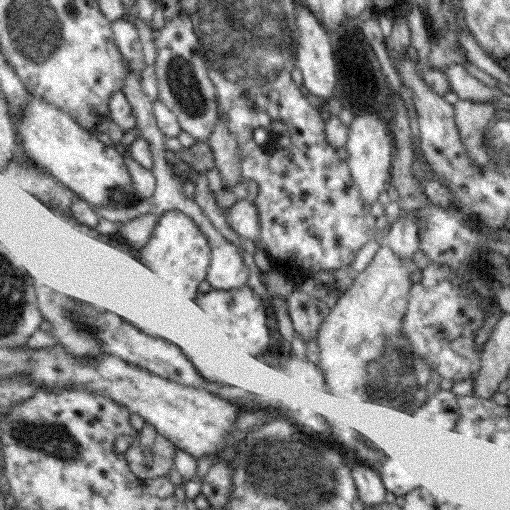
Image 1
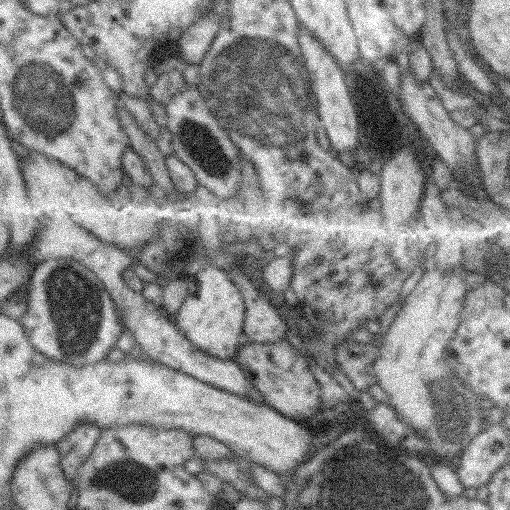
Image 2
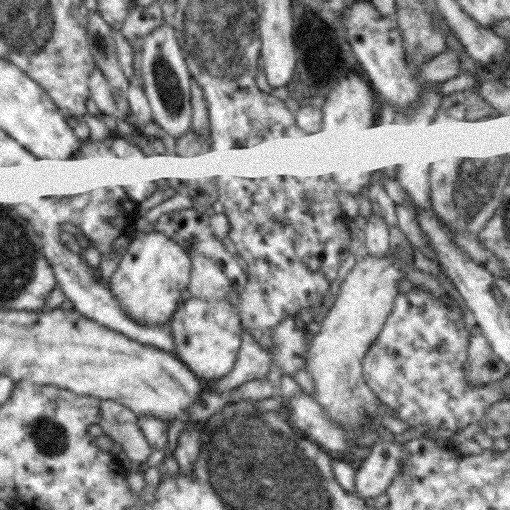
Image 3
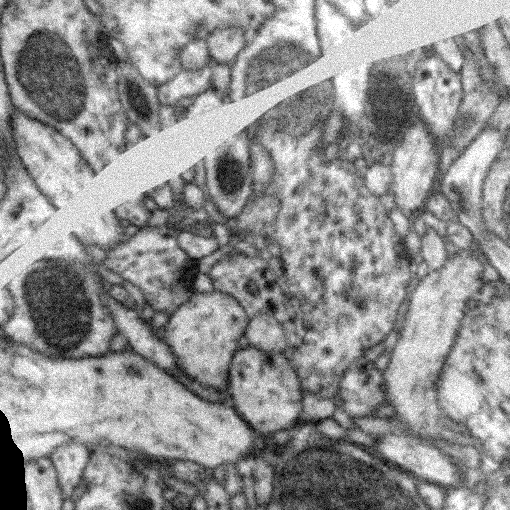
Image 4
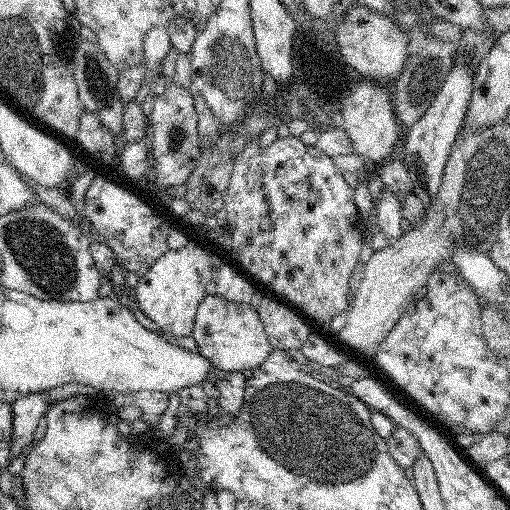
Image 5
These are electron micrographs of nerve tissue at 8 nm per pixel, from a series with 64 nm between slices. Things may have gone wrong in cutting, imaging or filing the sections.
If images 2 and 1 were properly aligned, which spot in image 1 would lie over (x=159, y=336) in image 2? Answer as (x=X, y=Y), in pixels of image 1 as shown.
(x=92, y=322)

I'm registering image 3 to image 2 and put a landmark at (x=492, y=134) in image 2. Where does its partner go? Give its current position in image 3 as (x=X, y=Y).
(x=450, y=97)

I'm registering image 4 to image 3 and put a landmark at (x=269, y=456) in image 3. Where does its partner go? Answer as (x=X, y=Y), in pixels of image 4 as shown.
(x=344, y=487)

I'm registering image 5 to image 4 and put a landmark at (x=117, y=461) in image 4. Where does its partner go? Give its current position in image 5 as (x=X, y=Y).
(x=79, y=400)

